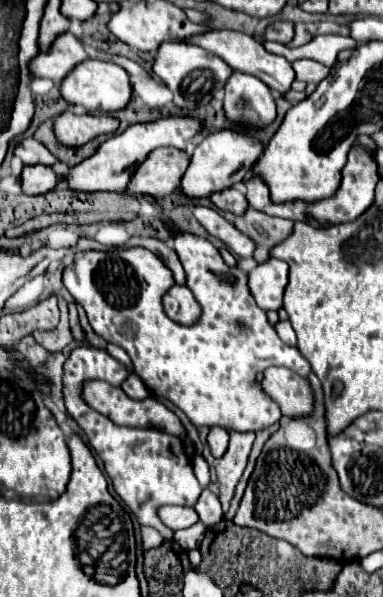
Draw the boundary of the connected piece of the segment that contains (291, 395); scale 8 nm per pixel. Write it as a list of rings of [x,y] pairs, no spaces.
[[[267,368],[261,388],[279,404],[283,416],[299,418],[313,408],[313,392],[307,378],[301,378],[289,368]]]

